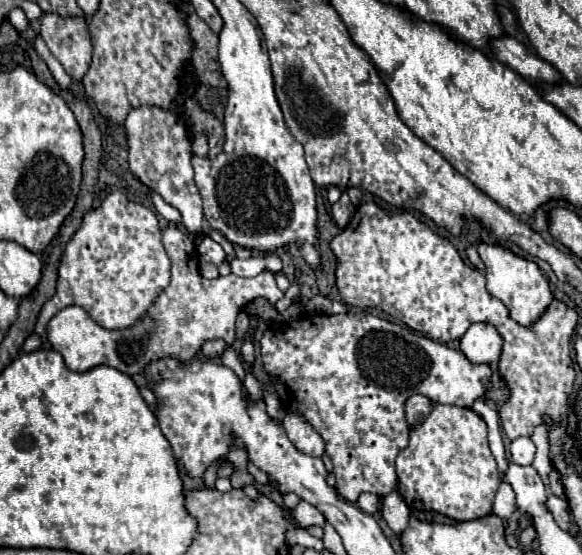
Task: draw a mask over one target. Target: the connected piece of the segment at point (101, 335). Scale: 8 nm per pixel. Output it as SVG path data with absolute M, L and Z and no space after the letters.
M169 224L163 230L163 246L165 252L171 260L171 284L161 292L161 296L155 300L153 308L145 314L145 320L139 320L133 328L127 330L105 330L97 326L91 316L81 308L81 306L67 306L59 310L47 324L47 340L53 346L53 350L61 352L65 364L73 372L87 372L95 366L111 366L117 368L129 376L133 374L143 374L143 368L149 360L155 360L157 356L177 356L179 360L191 360L203 346L205 340L211 338L223 338L229 346L235 342L235 318L237 314L255 298L265 298L271 304L283 298L283 292L275 284L275 274L273 272L261 272L255 278L241 278L235 274L229 276L219 276L215 280L205 280L199 270L197 270L197 250L193 244L193 238L181 232L181 228Z

